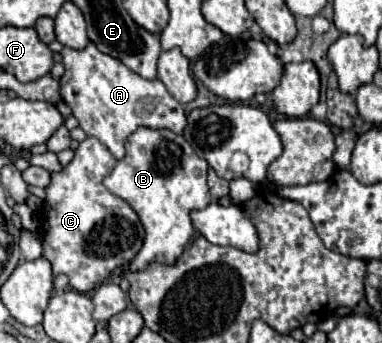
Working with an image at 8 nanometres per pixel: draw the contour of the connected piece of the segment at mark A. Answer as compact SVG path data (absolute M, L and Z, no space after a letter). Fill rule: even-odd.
M89 44L83 50L63 48L61 56L65 64L65 74L59 80L63 102L71 108L85 134L103 142L117 160L125 156L127 136L139 126L169 128L177 134L183 132L187 124L185 112L161 80L145 80L137 76L119 60L99 52L95 44Z

